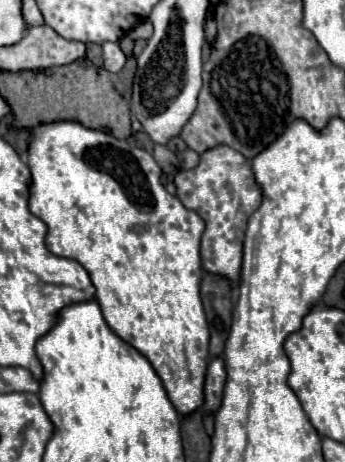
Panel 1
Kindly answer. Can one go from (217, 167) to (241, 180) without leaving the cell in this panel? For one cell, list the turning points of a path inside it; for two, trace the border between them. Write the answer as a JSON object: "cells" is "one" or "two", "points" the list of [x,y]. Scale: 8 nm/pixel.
{"cells":"one","points":[[235,176]]}

